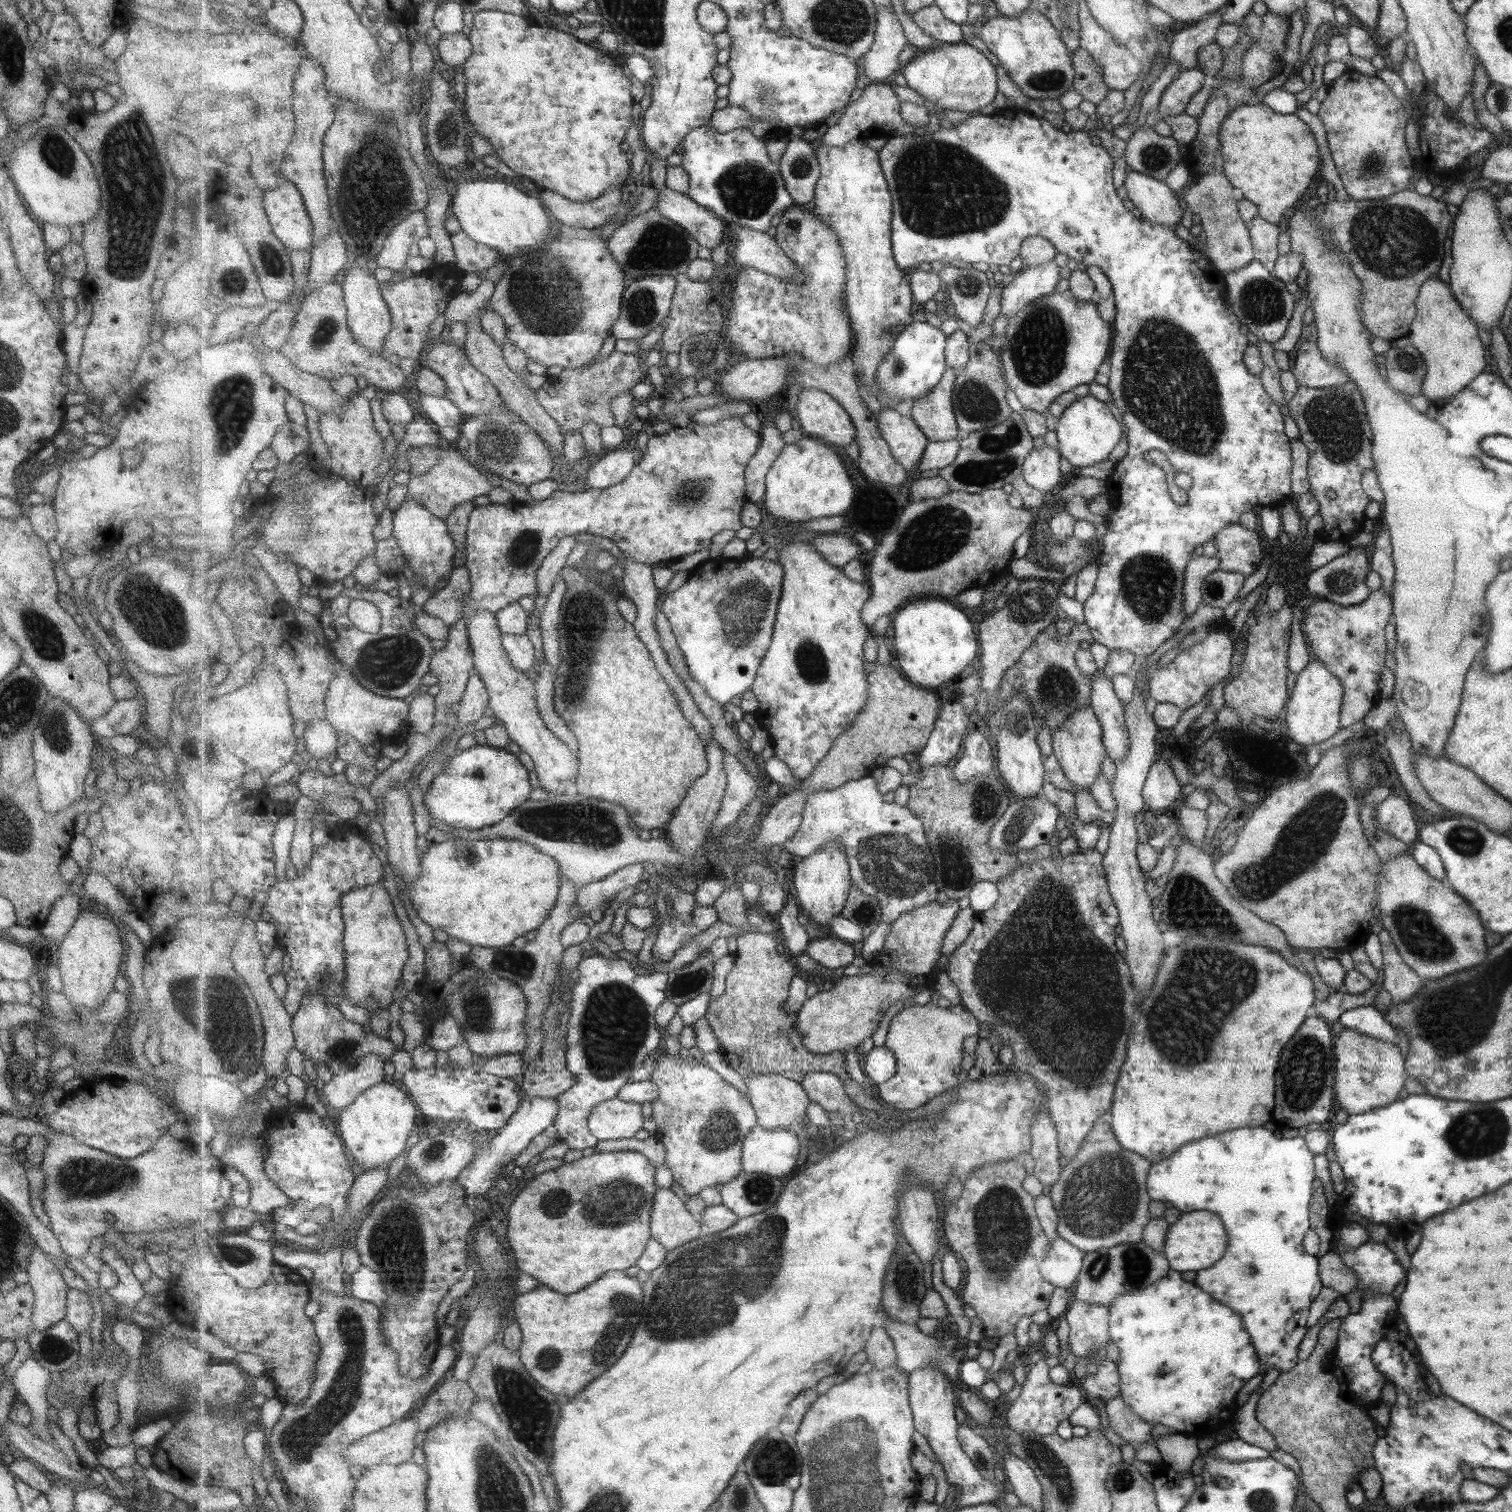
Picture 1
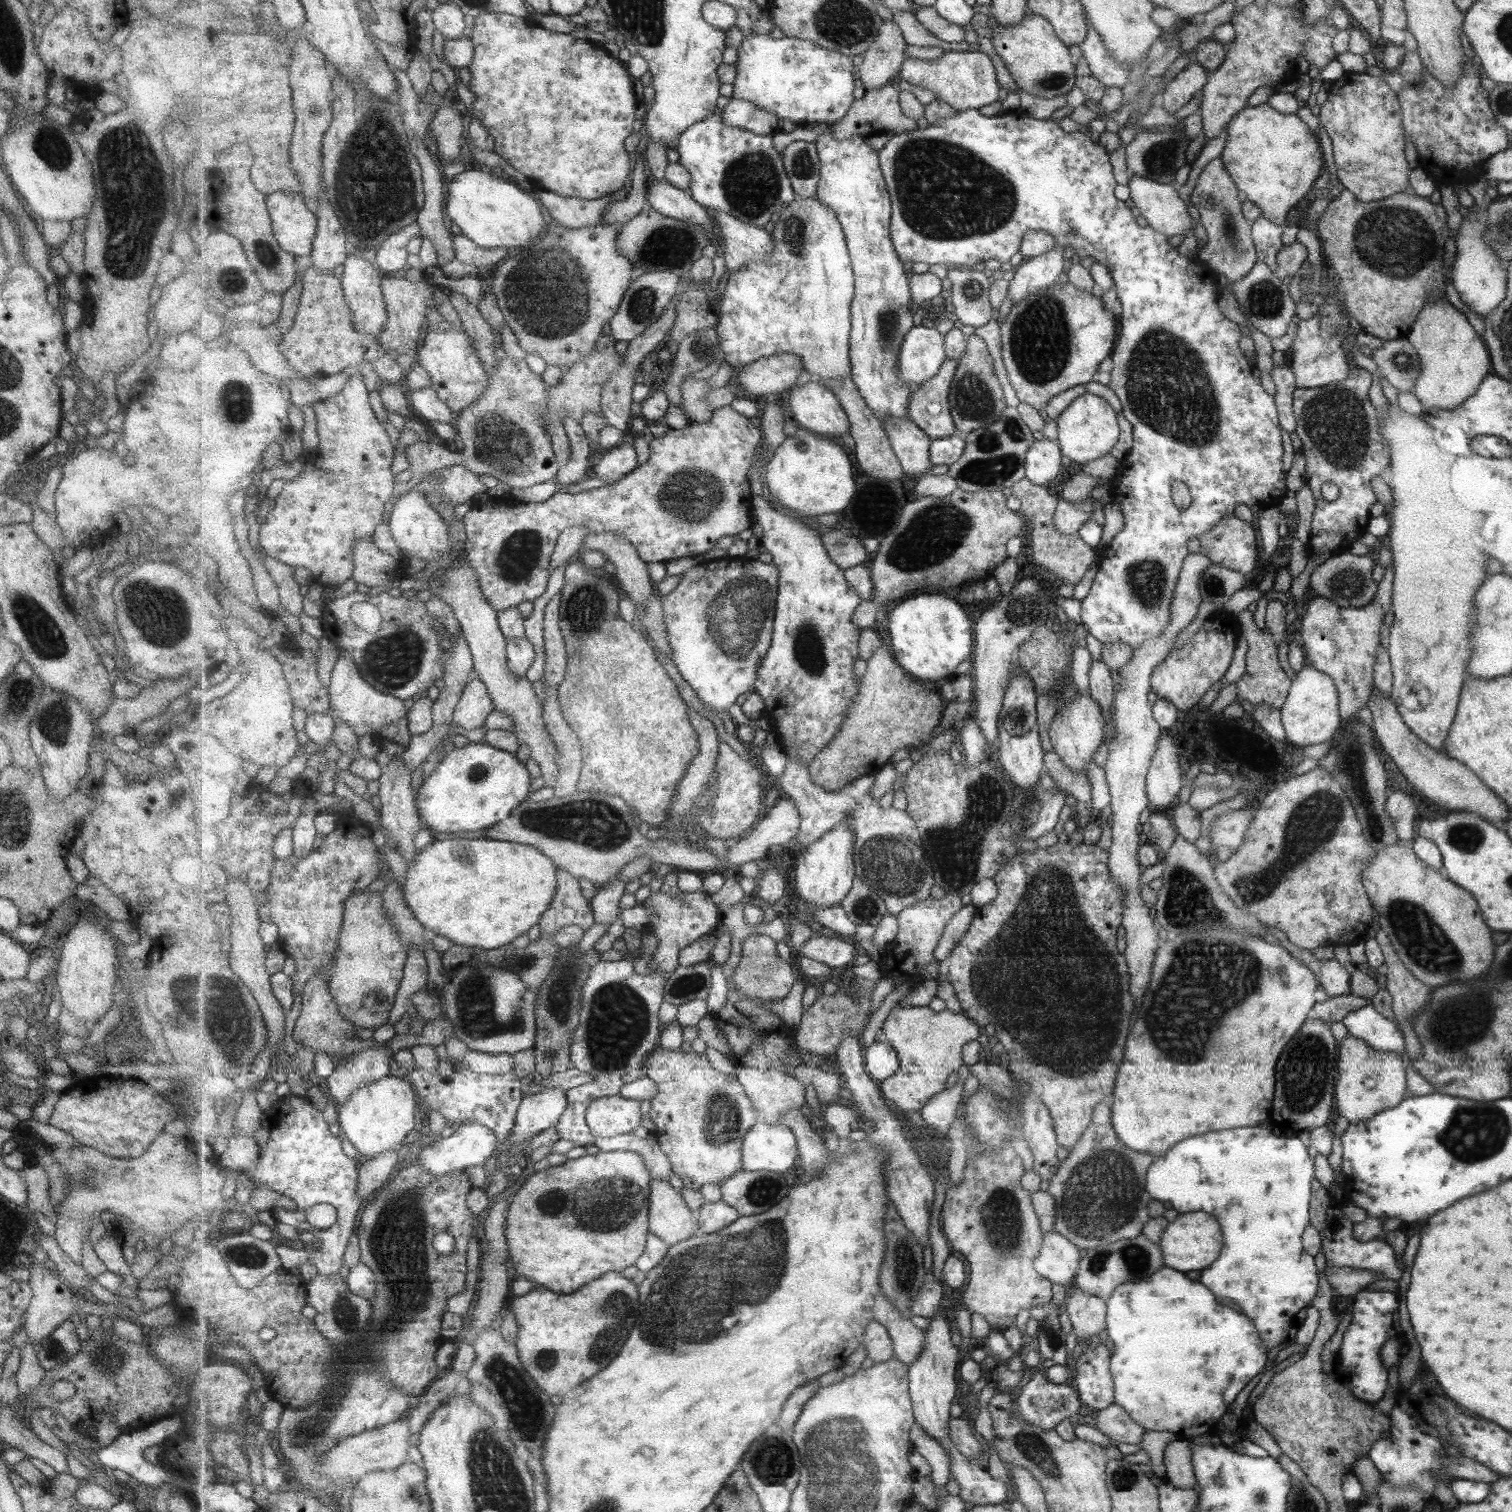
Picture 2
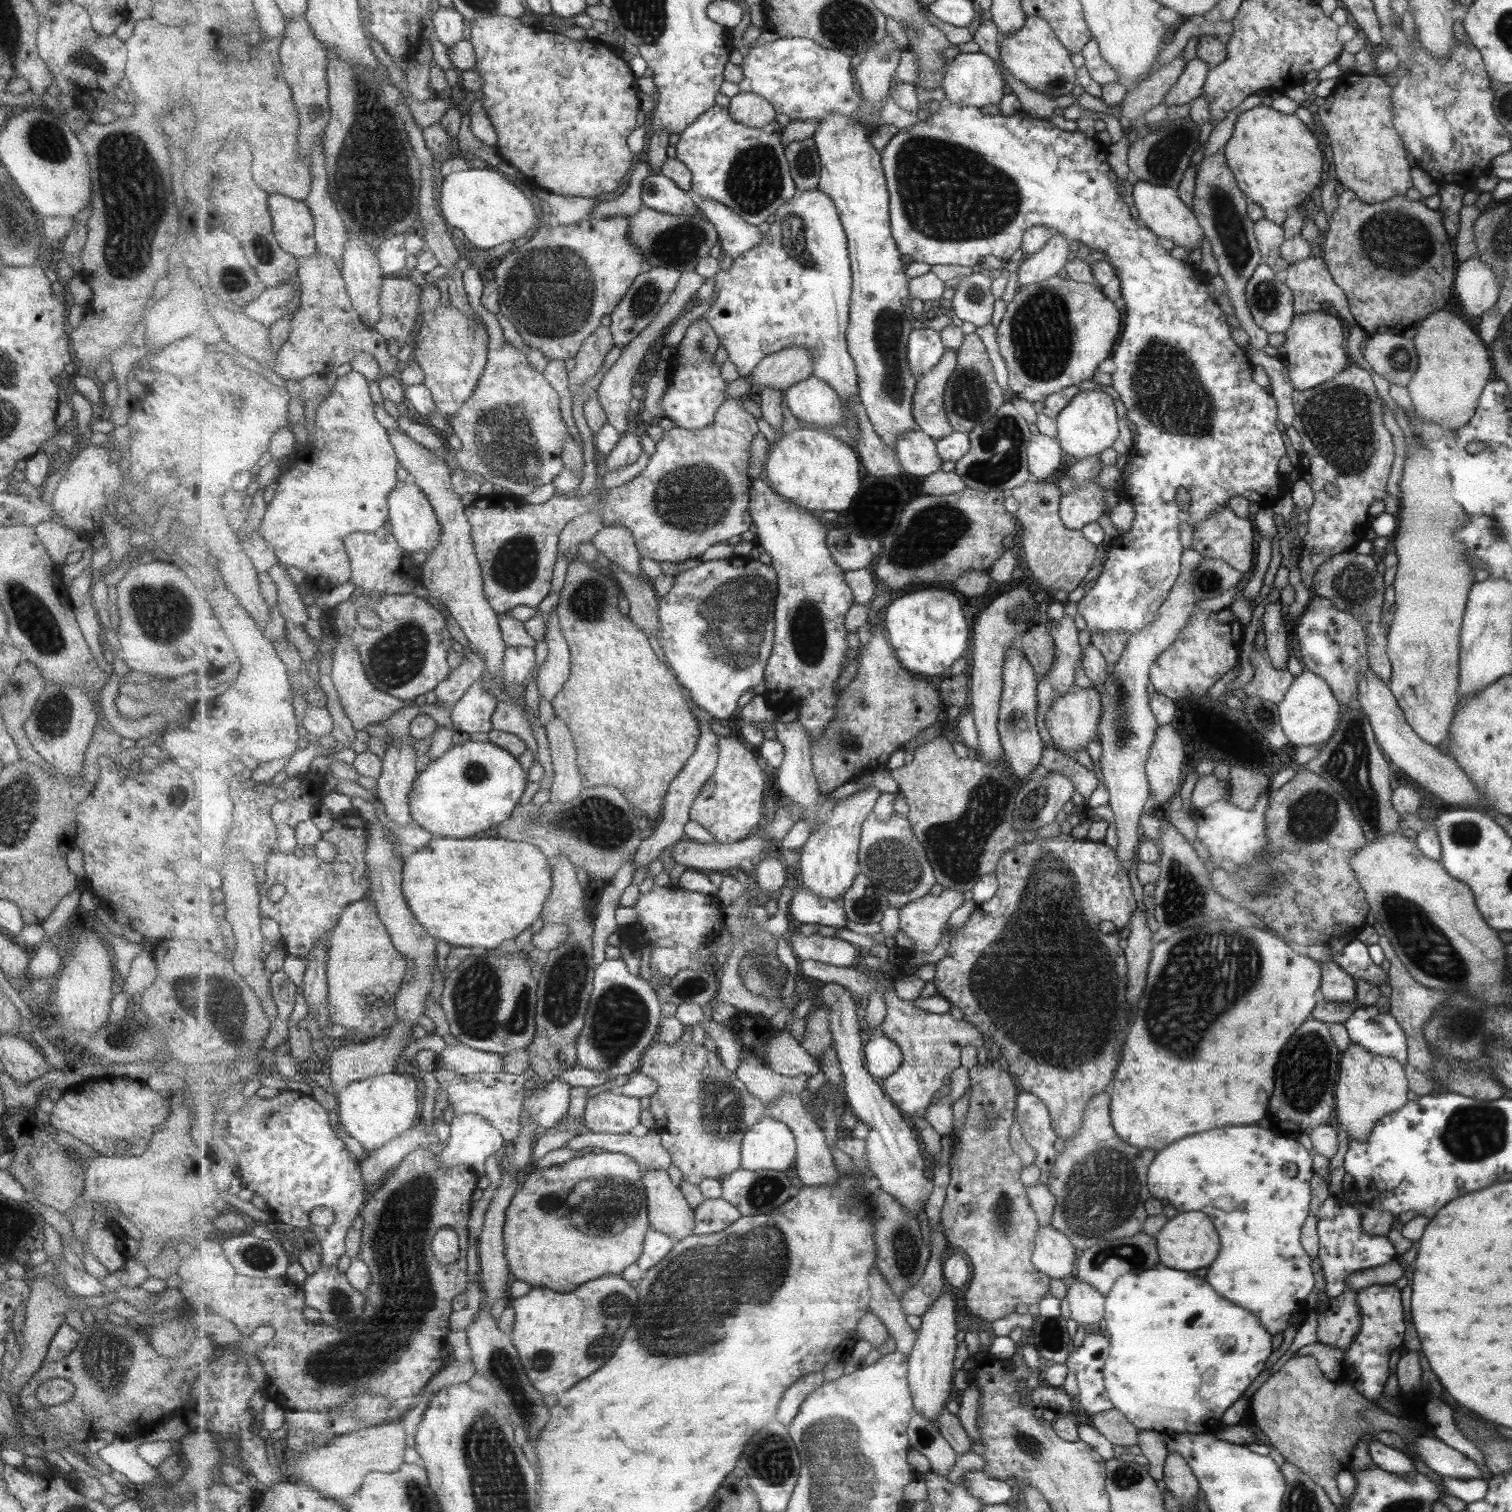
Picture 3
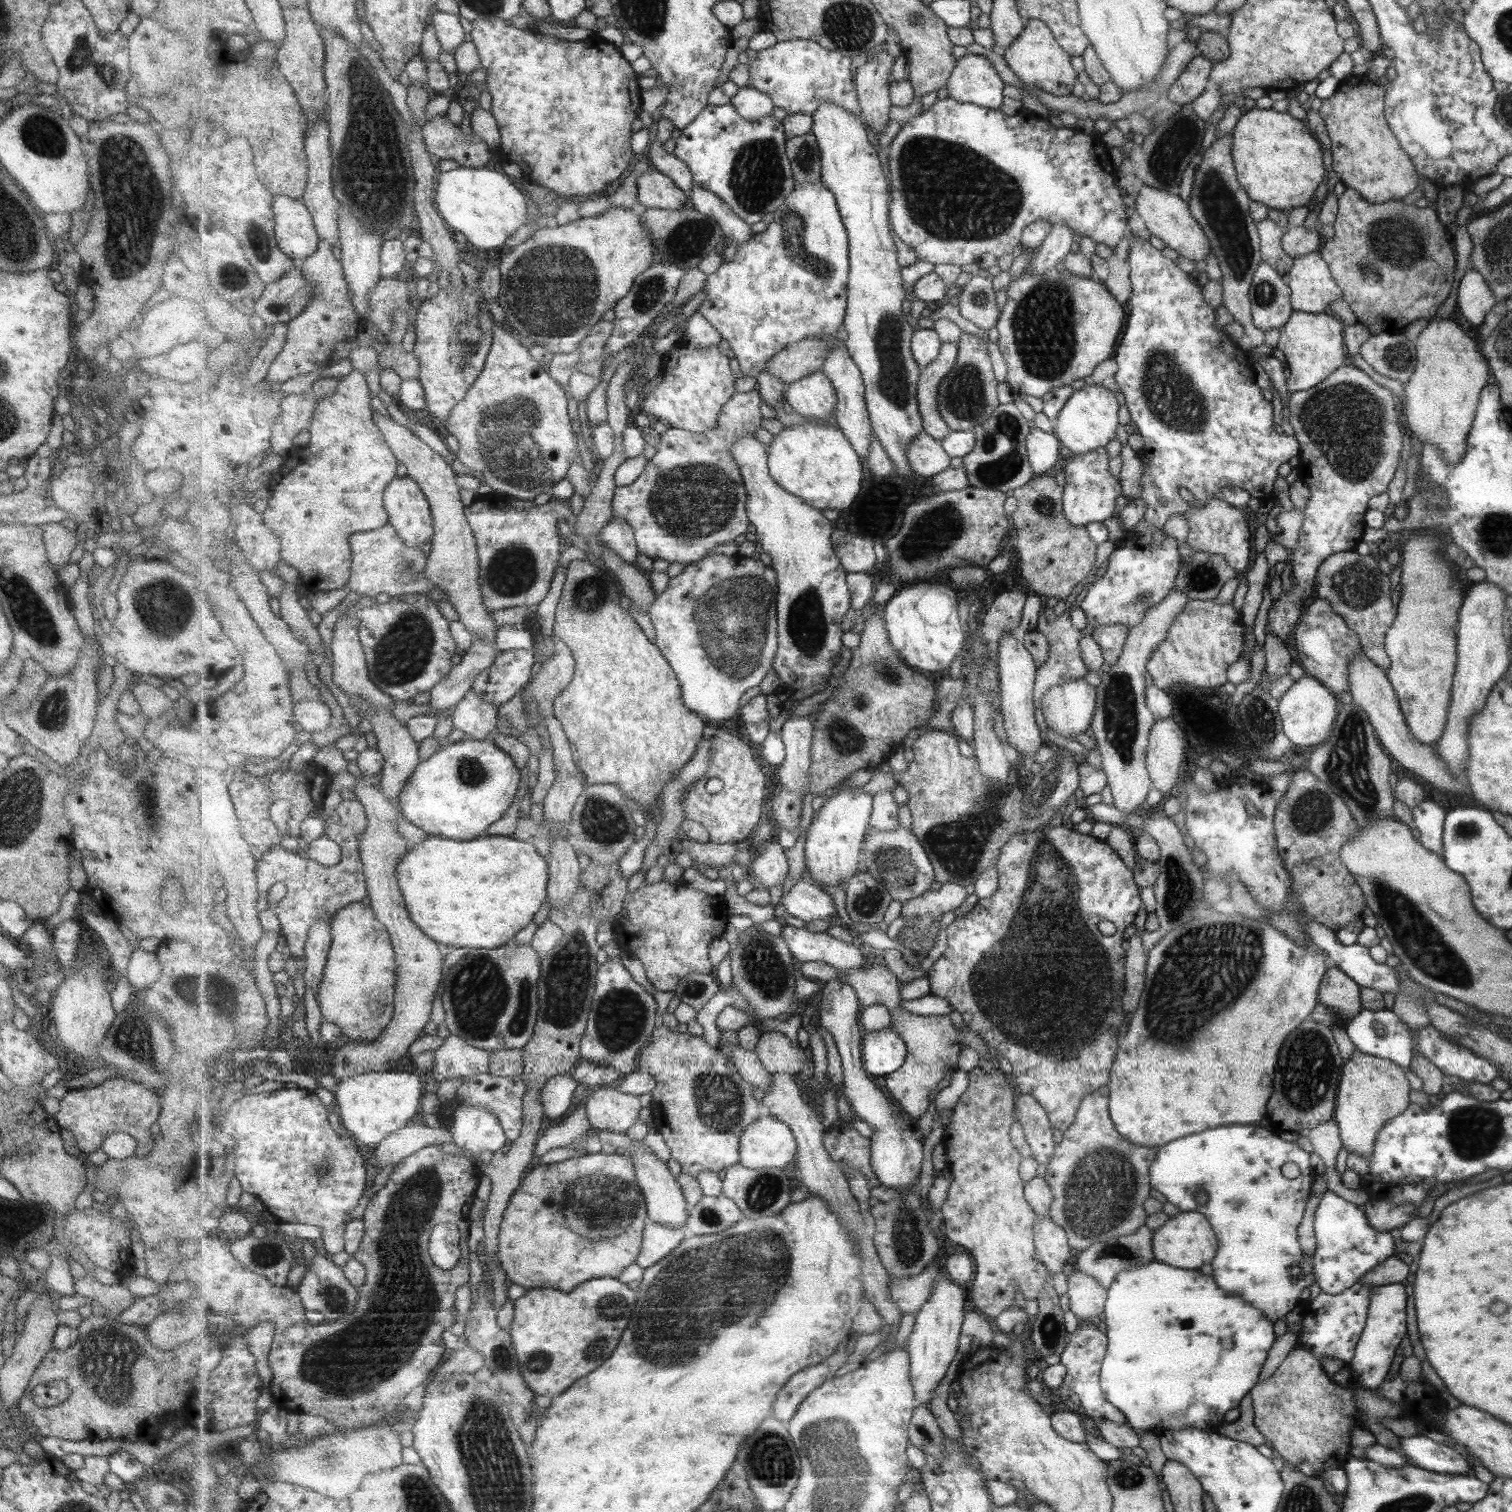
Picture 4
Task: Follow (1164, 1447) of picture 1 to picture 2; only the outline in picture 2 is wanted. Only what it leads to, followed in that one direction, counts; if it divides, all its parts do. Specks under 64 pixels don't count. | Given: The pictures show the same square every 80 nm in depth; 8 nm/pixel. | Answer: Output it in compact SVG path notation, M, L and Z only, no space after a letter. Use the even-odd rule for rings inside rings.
M1177 1437L1163 1448L1164 1478L1178 1489L1196 1488L1191 1466L1191 1448L1184 1439Z

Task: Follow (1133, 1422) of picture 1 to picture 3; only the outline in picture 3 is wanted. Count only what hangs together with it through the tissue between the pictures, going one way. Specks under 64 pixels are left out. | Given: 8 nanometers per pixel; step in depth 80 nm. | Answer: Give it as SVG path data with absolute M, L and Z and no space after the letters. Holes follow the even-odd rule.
M1115 1407L1111 1410L1094 1414L1091 1424L1111 1445L1121 1447L1137 1445L1139 1430Z

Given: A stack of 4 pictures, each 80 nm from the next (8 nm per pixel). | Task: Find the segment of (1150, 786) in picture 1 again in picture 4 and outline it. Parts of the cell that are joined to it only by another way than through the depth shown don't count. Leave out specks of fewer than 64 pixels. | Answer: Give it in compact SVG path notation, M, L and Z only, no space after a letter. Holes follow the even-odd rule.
M1171 716L1156 719L1148 737L1147 763L1153 788L1159 790L1163 799L1169 796L1171 788L1178 783L1179 764L1185 748L1183 731Z

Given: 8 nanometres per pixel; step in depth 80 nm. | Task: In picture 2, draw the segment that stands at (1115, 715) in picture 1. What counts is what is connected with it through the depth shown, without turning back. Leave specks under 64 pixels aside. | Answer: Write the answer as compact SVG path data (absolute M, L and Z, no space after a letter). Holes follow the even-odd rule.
M1091 660L1088 670L1089 694L1097 703L1103 713L1104 722L1108 722L1112 715L1114 682L1109 675L1109 669L1100 660Z

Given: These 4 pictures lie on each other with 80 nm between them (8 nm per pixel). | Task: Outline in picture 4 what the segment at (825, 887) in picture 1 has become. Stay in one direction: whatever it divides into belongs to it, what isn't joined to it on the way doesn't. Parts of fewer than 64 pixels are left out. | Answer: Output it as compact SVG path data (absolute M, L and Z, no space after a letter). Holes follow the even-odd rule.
M852 789L833 795L816 813L806 831L805 865L817 884L839 886L861 870L866 830L874 811L874 794Z

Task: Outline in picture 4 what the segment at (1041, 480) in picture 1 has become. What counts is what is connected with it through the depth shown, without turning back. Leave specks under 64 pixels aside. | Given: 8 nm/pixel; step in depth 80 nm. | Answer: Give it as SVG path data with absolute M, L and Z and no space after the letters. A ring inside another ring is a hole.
M1033 427L1026 436L1026 455L1034 476L1046 474L1057 462L1060 442L1053 434L1045 434Z

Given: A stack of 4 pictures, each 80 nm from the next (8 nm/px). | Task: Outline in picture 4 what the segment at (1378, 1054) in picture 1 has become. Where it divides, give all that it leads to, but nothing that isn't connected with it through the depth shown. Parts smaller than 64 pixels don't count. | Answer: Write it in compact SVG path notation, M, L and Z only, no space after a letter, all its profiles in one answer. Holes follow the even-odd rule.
M1354 1049L1345 1062L1337 1090L1336 1112L1332 1120L1339 1129L1339 1138L1347 1152L1368 1157L1372 1153L1373 1141L1384 1124L1409 1105L1409 1086L1403 1069L1394 1062L1374 1057Z

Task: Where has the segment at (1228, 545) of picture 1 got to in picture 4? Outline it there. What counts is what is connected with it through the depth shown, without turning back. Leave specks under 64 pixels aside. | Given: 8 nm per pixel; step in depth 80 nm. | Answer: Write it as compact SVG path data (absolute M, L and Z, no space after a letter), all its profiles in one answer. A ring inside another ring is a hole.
M1181 488L1181 496L1189 502L1191 509L1185 511L1185 518L1188 524L1188 534L1185 543L1195 551L1207 552L1210 554L1219 554L1223 556L1225 562L1241 573L1247 570L1249 556L1251 556L1251 532L1247 526L1247 520L1242 512L1231 507L1231 505L1216 499L1215 497L1207 498L1205 503L1195 501L1187 489Z

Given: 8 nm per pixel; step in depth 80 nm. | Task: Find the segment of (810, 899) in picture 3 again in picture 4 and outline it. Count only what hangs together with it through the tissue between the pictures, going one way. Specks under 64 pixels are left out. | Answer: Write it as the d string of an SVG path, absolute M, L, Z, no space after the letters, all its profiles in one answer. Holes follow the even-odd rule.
M801 876L780 902L787 913L806 923L813 922L813 920L838 921L839 918L837 904L833 902L833 898L827 894L827 891L809 884Z

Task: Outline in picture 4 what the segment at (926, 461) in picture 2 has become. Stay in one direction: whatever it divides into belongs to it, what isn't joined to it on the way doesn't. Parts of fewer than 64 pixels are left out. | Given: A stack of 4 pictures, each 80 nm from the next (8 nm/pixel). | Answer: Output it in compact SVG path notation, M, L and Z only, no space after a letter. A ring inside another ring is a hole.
M923 431L908 446L908 459L919 477L936 477L949 468L951 457L942 441Z

